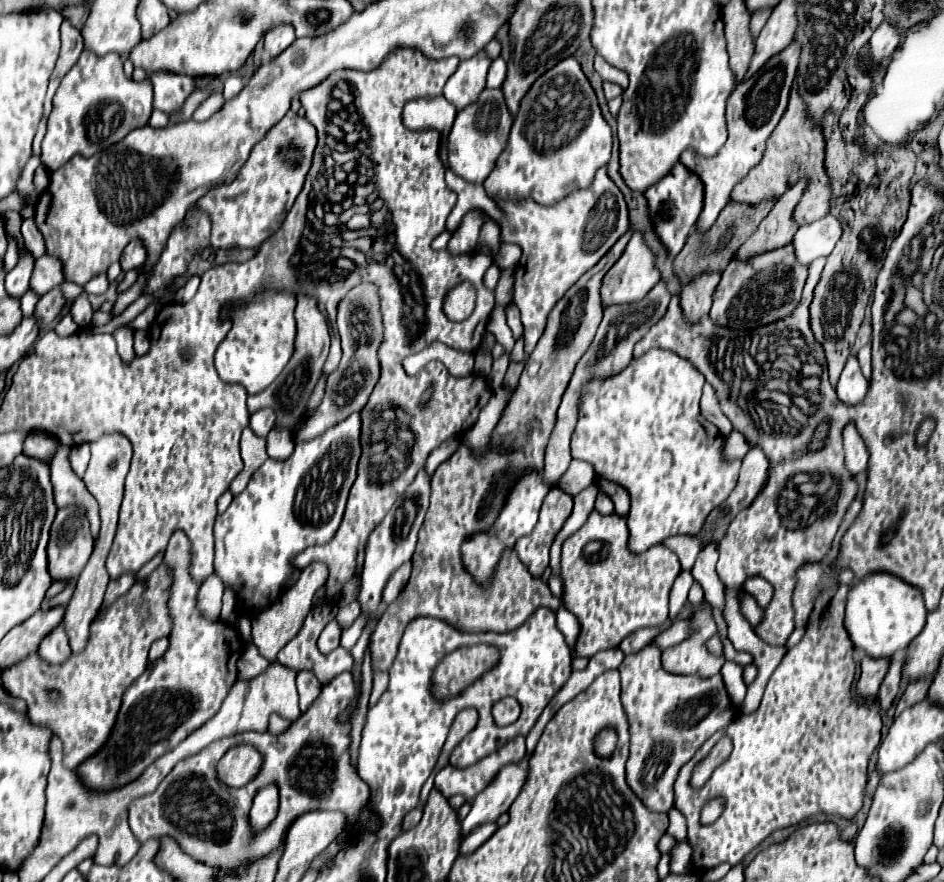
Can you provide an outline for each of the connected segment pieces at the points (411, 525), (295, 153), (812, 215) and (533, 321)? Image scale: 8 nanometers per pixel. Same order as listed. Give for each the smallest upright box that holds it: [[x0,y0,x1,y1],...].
[[351,472,429,684],[193,112,317,248],[731,88,829,226],[497,168,629,354]]

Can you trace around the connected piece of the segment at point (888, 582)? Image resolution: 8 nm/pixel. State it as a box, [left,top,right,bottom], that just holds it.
[845,574,927,658]

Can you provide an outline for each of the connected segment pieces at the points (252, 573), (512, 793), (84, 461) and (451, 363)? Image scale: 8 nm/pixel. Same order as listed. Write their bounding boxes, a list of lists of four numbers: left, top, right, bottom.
[[215,412,361,618],[461,758,527,838],[69,446,89,478],[433,342,473,376]]

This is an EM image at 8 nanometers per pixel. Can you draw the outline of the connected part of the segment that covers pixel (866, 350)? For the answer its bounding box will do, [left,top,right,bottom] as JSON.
[857,344,873,380]

